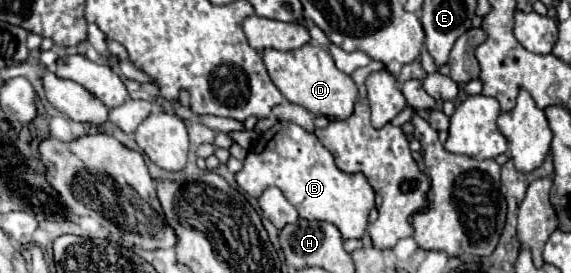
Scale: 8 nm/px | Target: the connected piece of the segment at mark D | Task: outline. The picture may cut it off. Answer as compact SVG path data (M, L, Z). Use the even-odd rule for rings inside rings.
M304 44L298 50L280 52L280 50L264 50L266 70L276 84L276 88L292 102L306 108L312 114L322 114L328 118L348 118L358 100L358 90L352 78L340 72L326 50L314 48L312 44Z

